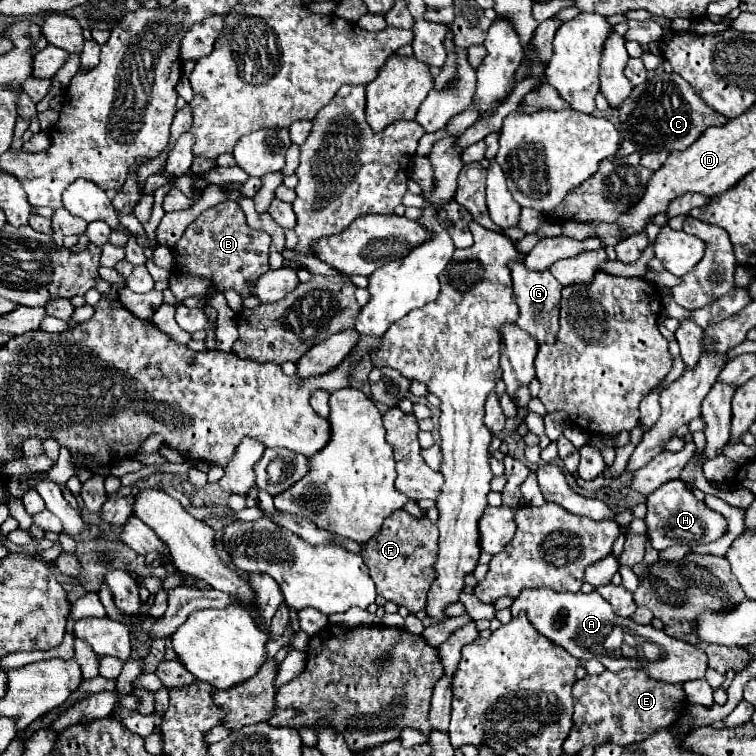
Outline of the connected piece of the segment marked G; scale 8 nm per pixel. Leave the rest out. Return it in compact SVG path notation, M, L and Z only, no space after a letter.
M522 255L520 261L510 263L512 271L512 281L514 281L514 297L520 307L520 317L518 317L518 327L522 327L526 333L530 333L538 345L542 343L554 343L556 333L558 333L558 313L560 313L560 291L562 285L554 279L550 271L530 271L524 267Z

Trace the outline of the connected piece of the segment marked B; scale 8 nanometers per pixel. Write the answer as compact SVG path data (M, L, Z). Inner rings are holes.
M222 201L206 209L172 247L174 267L182 275L204 277L214 293L224 293L228 289L236 291L242 299L250 297L254 283L266 271L270 271L268 249L270 235L264 231L254 231L246 223L246 215L234 201Z

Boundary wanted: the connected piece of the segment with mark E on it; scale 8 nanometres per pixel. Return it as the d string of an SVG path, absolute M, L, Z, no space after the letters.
M622 669L618 673L604 671L600 675L586 675L572 687L574 695L574 727L566 739L564 753L576 755L582 747L602 745L612 741L616 745L630 745L646 739L652 731L668 727L678 719L680 703L686 701L682 685L650 679L640 669Z

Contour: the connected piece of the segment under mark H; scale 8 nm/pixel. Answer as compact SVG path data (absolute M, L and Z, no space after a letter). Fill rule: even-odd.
M680 479L664 483L660 489L647 496L646 504L648 511L644 521L650 529L652 547L656 551L664 551L666 547L672 547L672 545L694 547L700 543L712 543L720 539L728 529L726 517L710 509L704 501L698 501Z

